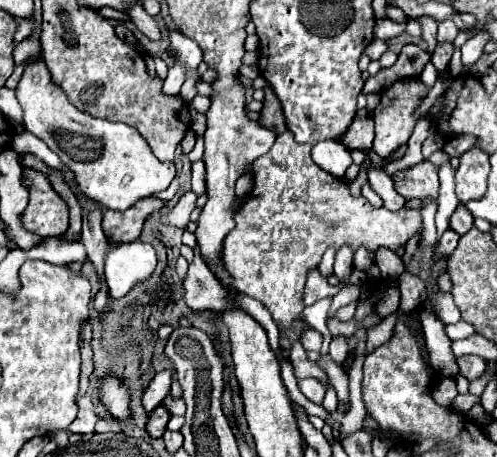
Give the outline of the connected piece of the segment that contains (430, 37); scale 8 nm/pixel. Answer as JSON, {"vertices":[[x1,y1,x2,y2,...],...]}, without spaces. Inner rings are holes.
{"vertices":[[421,16,413,20,421,26,421,39,427,43,427,51,432,55,437,43,438,22,430,16]]}

